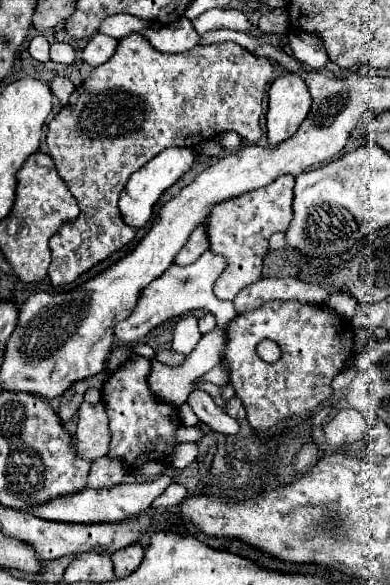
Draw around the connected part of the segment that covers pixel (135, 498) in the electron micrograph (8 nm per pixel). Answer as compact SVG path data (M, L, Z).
M161 475L159 479L145 481L145 483L119 483L111 489L99 489L99 491L97 489L83 489L81 493L53 499L51 503L31 507L27 511L41 517L41 519L63 521L63 523L65 521L67 523L119 523L123 519L131 519L131 517L137 517L139 513L143 513L151 505L151 501L155 497L159 497L169 485L171 485L171 479L167 475Z

